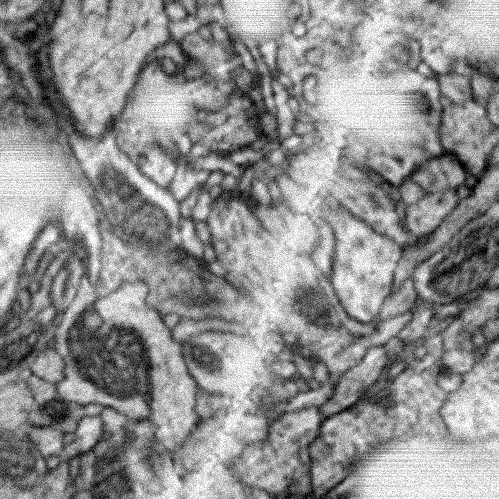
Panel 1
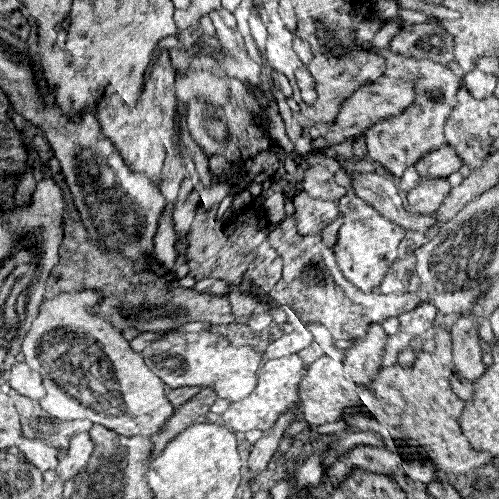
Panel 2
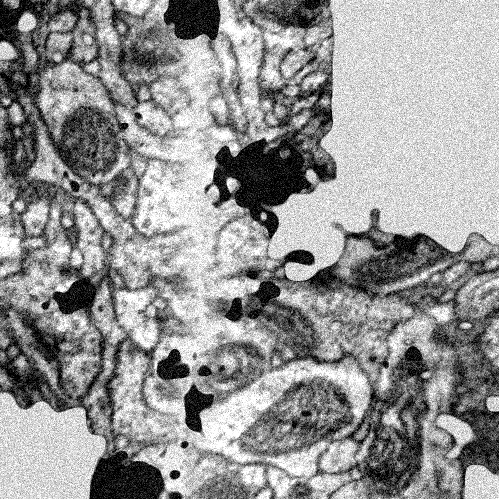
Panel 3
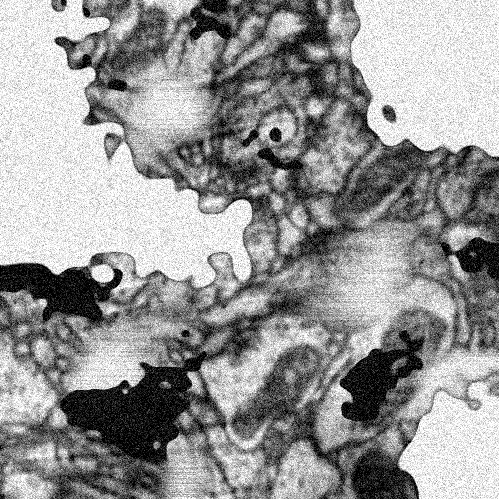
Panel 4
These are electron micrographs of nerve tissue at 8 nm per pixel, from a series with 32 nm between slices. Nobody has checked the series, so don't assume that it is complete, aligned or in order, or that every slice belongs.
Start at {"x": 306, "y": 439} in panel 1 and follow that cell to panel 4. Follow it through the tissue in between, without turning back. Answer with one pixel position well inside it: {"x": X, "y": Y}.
{"x": 239, "y": 469}

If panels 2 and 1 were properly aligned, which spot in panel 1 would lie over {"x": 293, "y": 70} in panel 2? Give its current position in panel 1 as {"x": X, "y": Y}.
{"x": 300, "y": 75}

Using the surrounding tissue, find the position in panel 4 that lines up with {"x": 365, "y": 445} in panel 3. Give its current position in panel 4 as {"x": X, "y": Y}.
{"x": 473, "y": 341}

